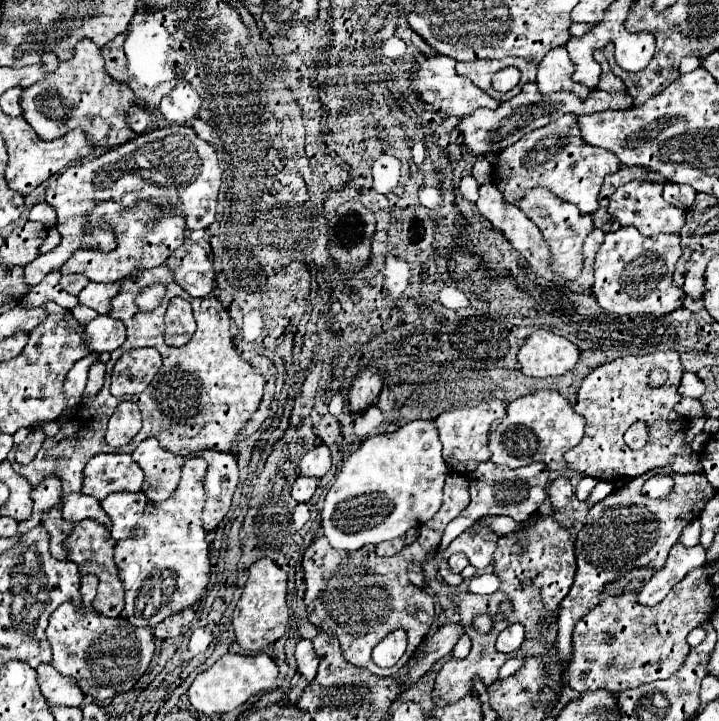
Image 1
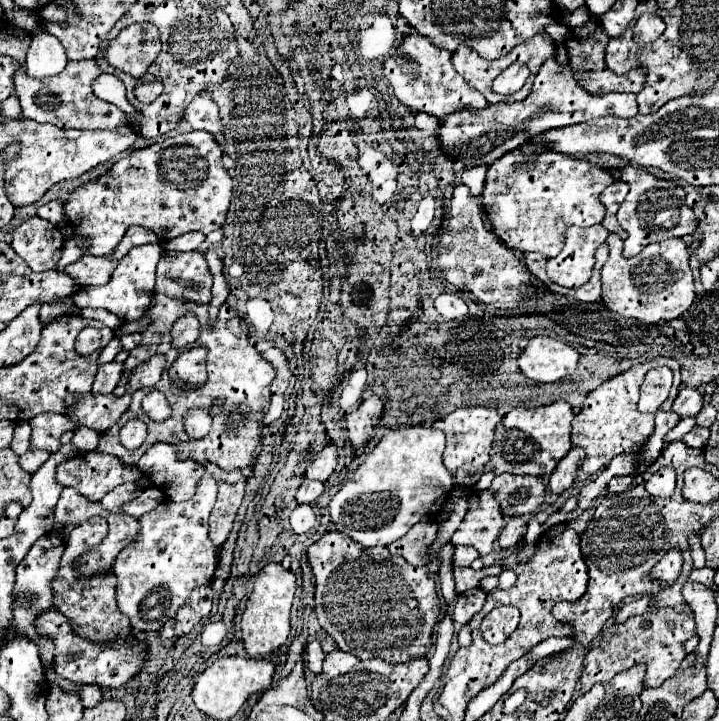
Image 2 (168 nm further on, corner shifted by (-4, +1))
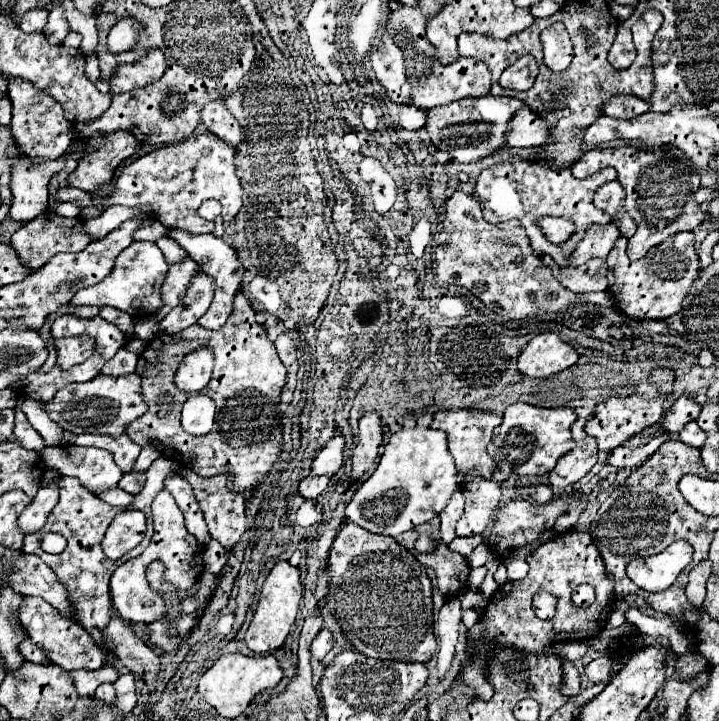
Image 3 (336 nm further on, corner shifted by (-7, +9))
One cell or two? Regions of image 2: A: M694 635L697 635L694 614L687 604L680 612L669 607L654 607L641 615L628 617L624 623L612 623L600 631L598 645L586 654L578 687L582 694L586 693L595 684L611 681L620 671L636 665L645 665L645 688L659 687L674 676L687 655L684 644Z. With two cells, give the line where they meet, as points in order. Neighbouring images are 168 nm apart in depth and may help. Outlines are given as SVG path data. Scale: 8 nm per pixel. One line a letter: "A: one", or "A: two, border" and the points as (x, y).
A: one

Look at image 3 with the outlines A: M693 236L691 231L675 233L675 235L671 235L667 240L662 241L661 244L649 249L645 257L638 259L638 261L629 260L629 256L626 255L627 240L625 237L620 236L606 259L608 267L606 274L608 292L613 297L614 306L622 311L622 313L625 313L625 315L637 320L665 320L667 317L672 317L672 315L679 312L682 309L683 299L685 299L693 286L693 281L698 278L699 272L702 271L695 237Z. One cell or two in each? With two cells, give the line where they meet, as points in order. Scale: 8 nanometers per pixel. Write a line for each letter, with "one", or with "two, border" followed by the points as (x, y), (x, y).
A: one

